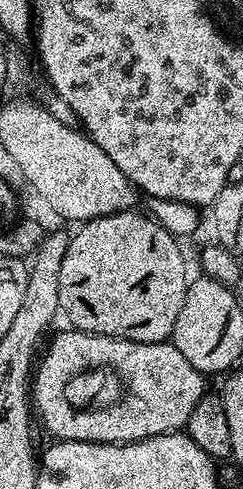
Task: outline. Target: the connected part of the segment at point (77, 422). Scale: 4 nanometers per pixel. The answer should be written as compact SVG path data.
M66 331L59 333L51 342L46 342L41 356L33 369L33 380L29 386L29 397L33 402L33 413L39 421L52 433L55 441L88 441L89 443L109 443L110 445L124 445L130 441L140 441L149 439L153 435L165 435L166 433L178 433L184 428L193 415L193 407L202 399L203 394L208 392L208 378L177 351L177 347L167 341L158 341L157 343L137 343L136 341L123 341L120 337L101 337L97 333L81 333L78 331Z

